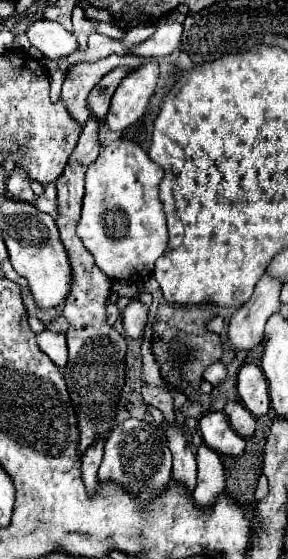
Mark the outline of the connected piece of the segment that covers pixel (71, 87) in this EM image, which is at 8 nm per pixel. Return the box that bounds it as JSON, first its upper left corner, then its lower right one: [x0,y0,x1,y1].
[61,54,145,126]

